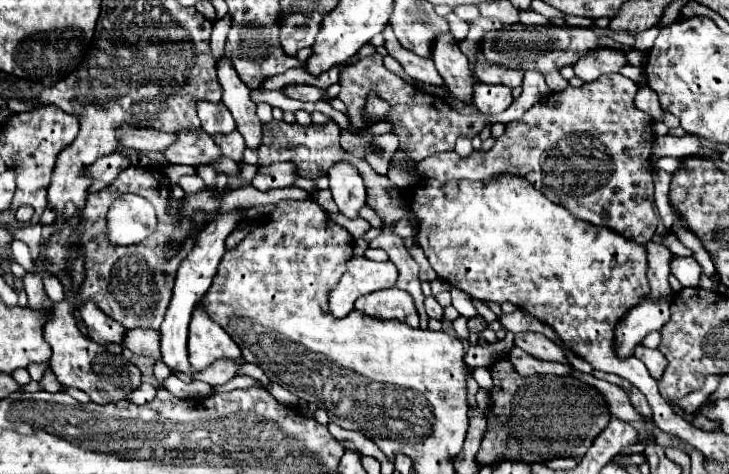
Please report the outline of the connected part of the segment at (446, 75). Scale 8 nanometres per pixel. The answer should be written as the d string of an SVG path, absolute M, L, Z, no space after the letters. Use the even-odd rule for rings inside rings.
M444 32L436 38L434 50L432 50L432 60L436 64L438 74L444 80L444 86L448 92L460 100L462 104L472 104L472 94L474 94L474 74L470 70L468 58L462 54L458 44L454 42L450 32Z

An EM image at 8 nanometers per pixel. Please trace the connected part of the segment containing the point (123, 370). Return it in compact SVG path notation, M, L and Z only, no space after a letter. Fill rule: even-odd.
M64 296L60 304L54 304L52 318L44 328L44 338L52 346L52 358L50 366L58 378L58 382L64 388L78 388L90 396L92 402L96 404L110 404L118 400L128 400L130 390L136 390L142 380L140 380L140 370L130 364L122 354L112 354L106 348L94 344L88 336L84 336L76 320L72 316L72 296Z

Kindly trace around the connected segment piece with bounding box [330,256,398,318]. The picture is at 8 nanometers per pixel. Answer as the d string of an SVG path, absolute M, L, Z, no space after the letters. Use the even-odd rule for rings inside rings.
M354 256L348 262L348 270L342 276L336 290L330 294L330 312L336 318L344 318L354 310L356 298L384 290L396 284L398 270L396 266L388 262L374 262L364 256Z

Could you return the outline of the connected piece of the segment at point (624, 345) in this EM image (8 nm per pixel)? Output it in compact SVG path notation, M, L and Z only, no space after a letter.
M646 298L638 308L632 308L616 328L614 336L614 352L620 360L626 360L634 354L634 348L640 344L640 340L654 332L660 330L668 318L670 318L670 302L672 300L658 300L652 302Z

